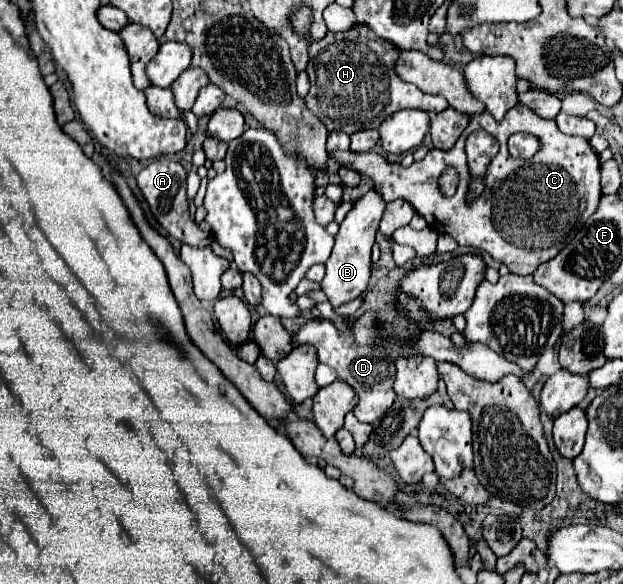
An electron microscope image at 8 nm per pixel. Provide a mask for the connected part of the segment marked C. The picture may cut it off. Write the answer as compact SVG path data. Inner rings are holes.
M521 103L509 109L501 123L497 123L487 111L473 115L469 127L463 131L453 149L431 149L423 161L415 161L411 167L389 163L385 157L373 151L333 151L331 157L335 157L339 165L351 167L371 177L385 203L395 199L411 203L411 207L427 221L429 229L437 233L449 233L459 245L487 251L495 261L505 263L515 275L533 275L541 263L551 261L577 235L579 219L581 225L585 225L585 221L597 211L601 199L599 157L589 141L561 133L555 119L543 119ZM477 129L485 129L489 135L493 135L501 149L483 175L483 193L473 199L473 203L465 203L471 183L465 139ZM515 131L529 131L531 135L539 137L543 155L535 155L529 161L513 159L507 153L507 139ZM449 165L459 171L461 181L457 193L451 199L445 199L437 189L437 179Z

